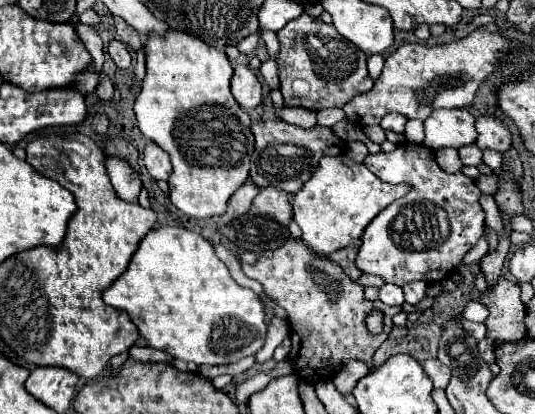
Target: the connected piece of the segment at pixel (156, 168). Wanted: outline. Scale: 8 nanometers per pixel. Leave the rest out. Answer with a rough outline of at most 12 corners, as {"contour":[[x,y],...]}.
{"contour":[[155,142],[143,152],[145,168],[155,180],[169,178],[169,154]]}

